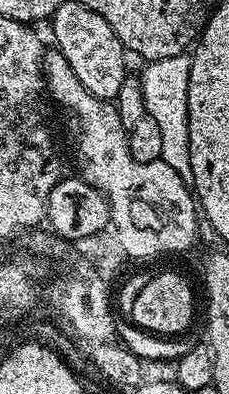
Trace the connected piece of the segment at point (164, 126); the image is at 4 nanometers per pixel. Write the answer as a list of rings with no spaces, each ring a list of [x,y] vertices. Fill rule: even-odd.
[[[183,54],[172,58],[160,58],[149,61],[146,69],[140,72],[142,93],[146,115],[156,118],[160,135],[164,141],[162,158],[184,181],[192,181],[192,162],[188,150],[188,74],[190,73],[190,56]]]

